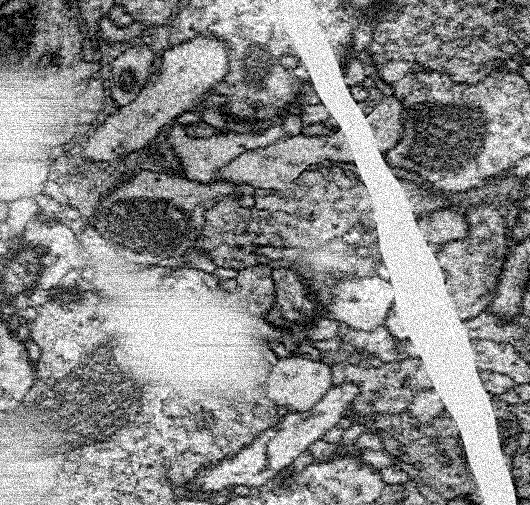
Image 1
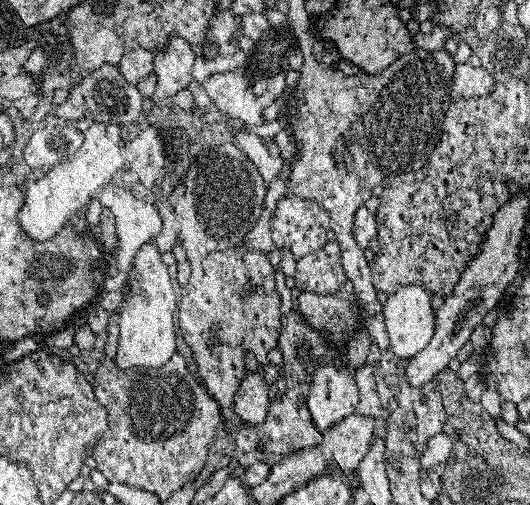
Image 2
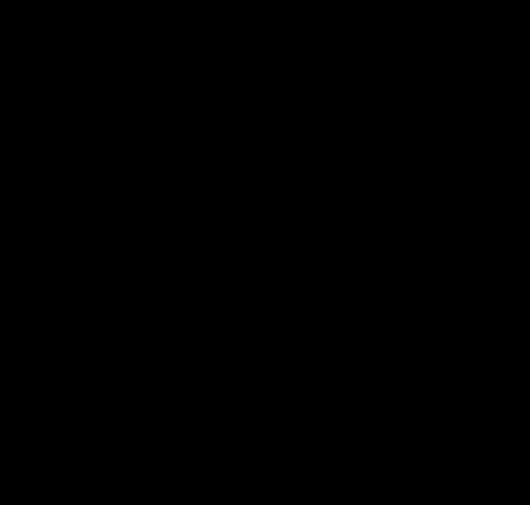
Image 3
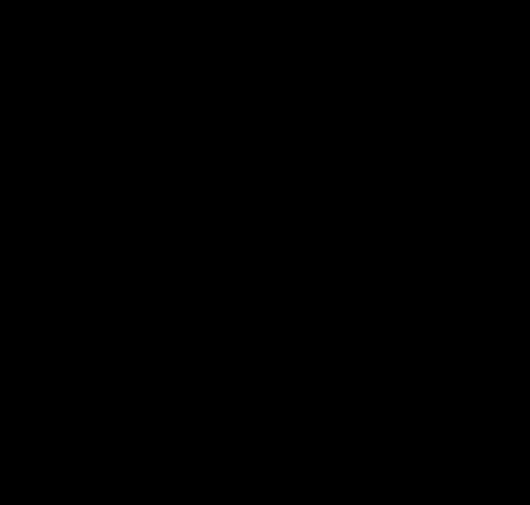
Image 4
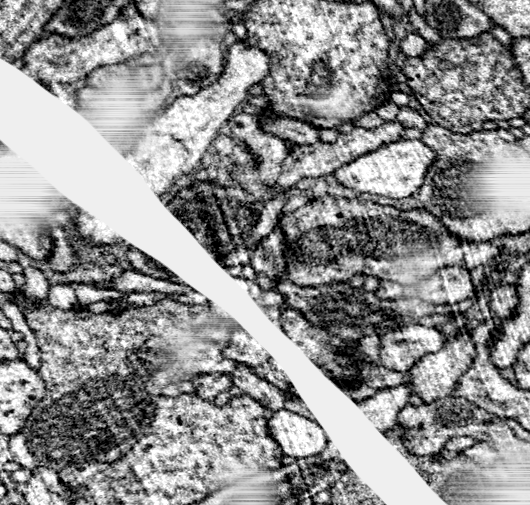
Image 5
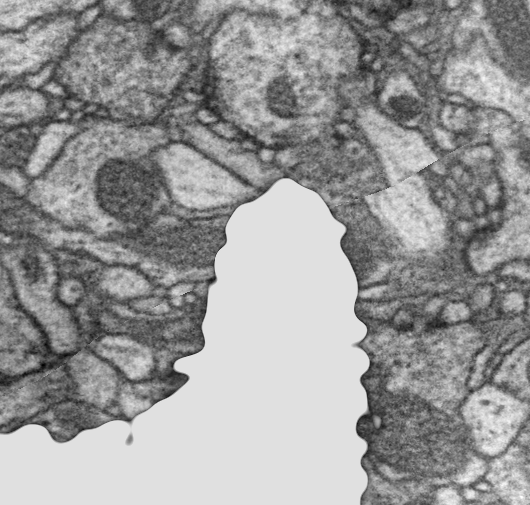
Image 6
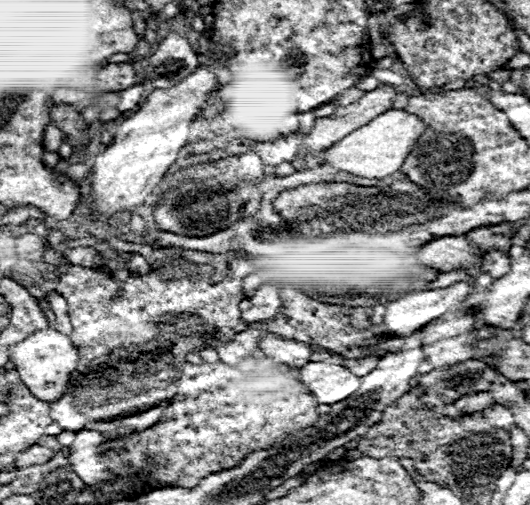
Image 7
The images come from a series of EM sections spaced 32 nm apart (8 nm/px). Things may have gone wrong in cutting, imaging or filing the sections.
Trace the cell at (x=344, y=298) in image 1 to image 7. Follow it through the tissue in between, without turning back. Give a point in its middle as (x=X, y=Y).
(x=407, y=317)

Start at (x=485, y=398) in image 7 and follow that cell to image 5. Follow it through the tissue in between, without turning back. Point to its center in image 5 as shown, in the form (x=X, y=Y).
(x=457, y=443)

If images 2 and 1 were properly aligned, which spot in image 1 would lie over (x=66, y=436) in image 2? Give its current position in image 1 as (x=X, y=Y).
(x=483, y=39)

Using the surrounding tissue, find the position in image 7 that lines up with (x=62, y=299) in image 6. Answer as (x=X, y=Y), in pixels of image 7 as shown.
(x=505, y=271)

